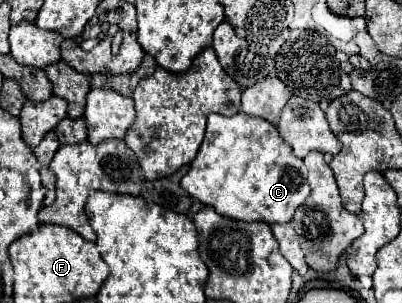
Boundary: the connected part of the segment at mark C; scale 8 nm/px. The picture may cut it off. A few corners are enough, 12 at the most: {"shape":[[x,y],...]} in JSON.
{"shape":[[208,115],[180,183],[224,217],[292,221],[304,161],[272,123]]}

